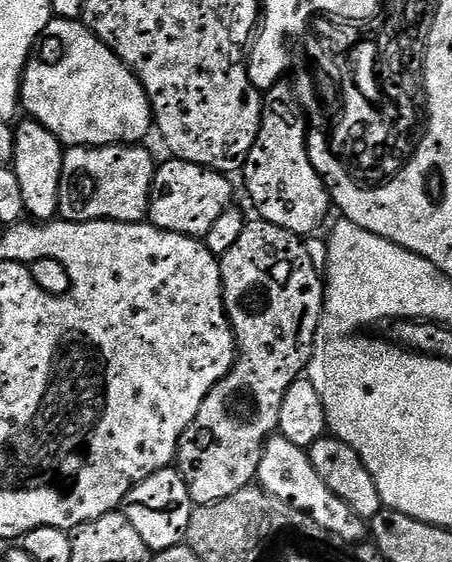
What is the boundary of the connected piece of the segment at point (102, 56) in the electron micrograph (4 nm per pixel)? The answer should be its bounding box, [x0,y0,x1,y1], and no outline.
[20,19,152,148]

